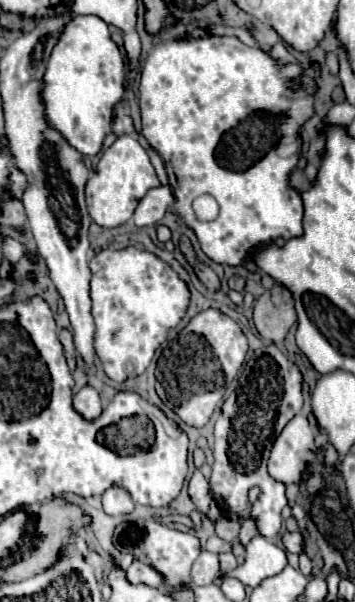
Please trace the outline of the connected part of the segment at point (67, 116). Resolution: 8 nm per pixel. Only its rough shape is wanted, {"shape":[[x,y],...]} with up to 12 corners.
{"shape":[[73,16],[51,52],[51,126],[95,156],[125,96],[107,24]]}

